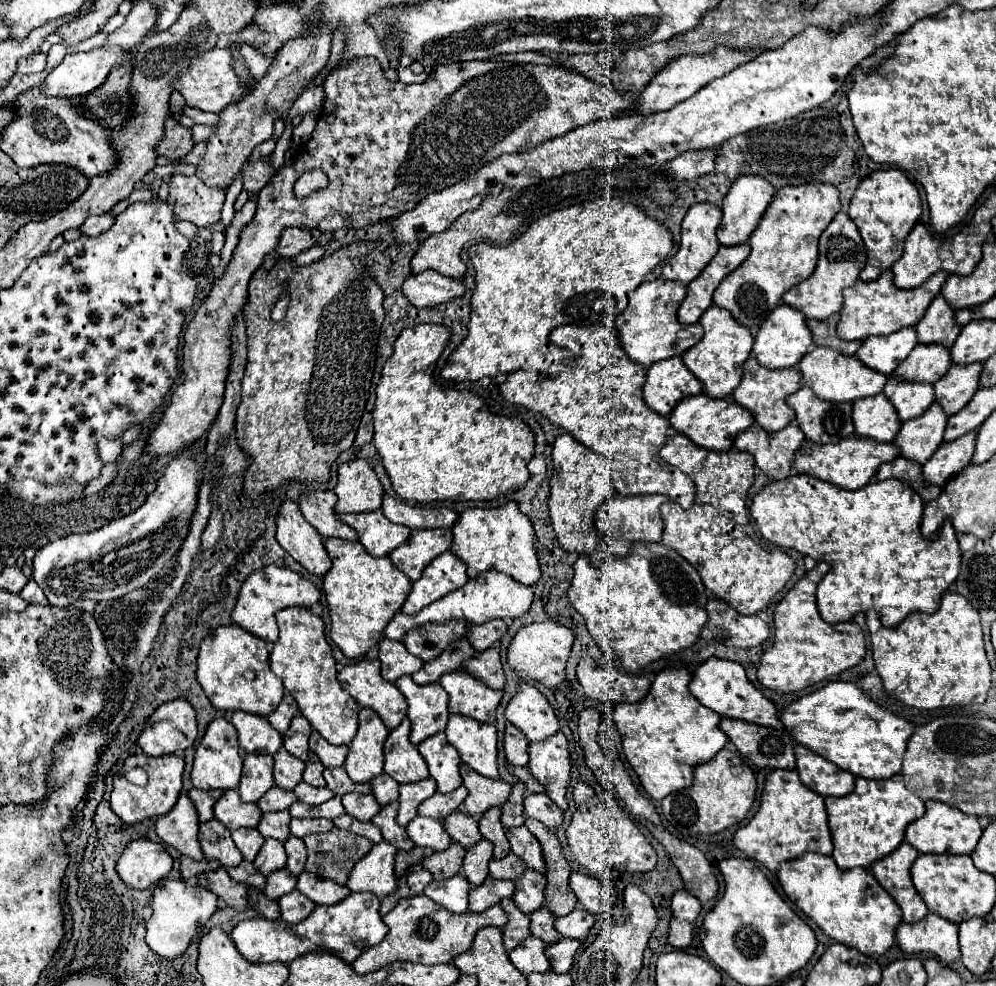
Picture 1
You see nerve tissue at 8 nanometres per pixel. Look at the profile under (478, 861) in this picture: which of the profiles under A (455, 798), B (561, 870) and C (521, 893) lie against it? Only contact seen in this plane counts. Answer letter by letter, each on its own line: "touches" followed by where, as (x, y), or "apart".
A: apart
B: apart
C: apart

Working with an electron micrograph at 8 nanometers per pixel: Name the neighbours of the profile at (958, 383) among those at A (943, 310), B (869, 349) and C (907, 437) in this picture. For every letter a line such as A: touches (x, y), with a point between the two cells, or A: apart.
A: apart
B: apart
C: touches (942, 408)

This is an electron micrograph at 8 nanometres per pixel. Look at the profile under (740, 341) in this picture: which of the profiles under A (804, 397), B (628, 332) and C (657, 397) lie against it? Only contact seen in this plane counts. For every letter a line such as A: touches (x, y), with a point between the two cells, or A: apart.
A: apart
B: touches (698, 340)
C: touches (693, 373)

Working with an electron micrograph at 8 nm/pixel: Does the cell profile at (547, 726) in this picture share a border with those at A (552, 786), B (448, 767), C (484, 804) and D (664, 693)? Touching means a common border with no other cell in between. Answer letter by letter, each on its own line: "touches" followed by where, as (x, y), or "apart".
A: touches (544, 738)
B: apart
C: apart
D: apart

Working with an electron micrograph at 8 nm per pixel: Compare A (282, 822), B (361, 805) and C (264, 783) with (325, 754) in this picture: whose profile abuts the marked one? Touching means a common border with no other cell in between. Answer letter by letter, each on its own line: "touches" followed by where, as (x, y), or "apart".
A: apart
B: apart
C: apart

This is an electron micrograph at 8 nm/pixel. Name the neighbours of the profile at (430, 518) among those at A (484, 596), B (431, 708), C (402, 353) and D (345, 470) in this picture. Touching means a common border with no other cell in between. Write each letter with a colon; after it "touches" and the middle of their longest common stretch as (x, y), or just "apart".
A: apart
B: apart
C: touches (413, 502)
D: touches (381, 500)

